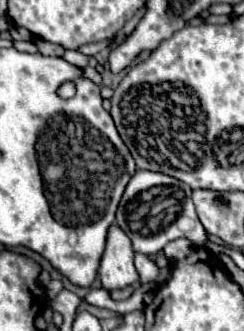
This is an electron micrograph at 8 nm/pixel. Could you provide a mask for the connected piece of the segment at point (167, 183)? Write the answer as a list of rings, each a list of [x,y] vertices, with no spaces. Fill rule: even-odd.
[[[137,169],[137,173],[125,187],[115,223],[131,239],[135,253],[143,255],[159,253],[169,241],[175,241],[179,237],[185,237],[197,245],[205,245],[207,241],[207,233],[197,219],[195,205],[191,201],[191,187],[183,185],[183,181],[175,177],[167,177],[165,173],[155,171]]]

